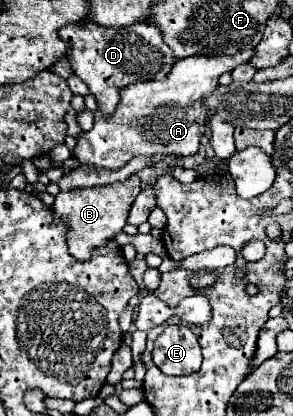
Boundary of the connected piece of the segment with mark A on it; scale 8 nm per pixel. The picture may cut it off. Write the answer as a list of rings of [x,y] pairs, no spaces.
[[[254,49],[238,51],[232,57],[194,55],[178,59],[174,63],[174,71],[166,79],[142,81],[122,89],[122,101],[118,105],[118,111],[110,119],[96,111],[94,129],[78,137],[78,145],[72,151],[72,155],[82,165],[106,169],[120,169],[132,157],[140,155],[194,155],[200,149],[200,137],[206,133],[208,109],[204,105],[204,97],[216,91],[220,75],[232,73],[238,65],[248,63],[252,55]]]

